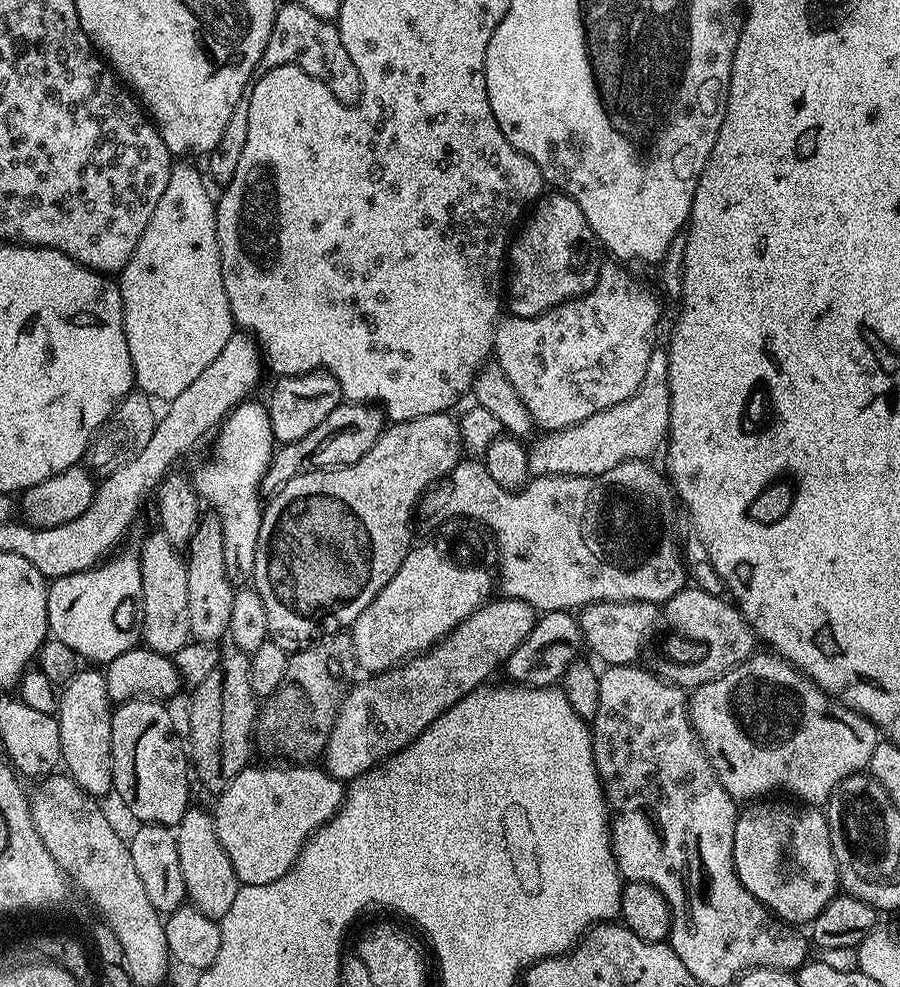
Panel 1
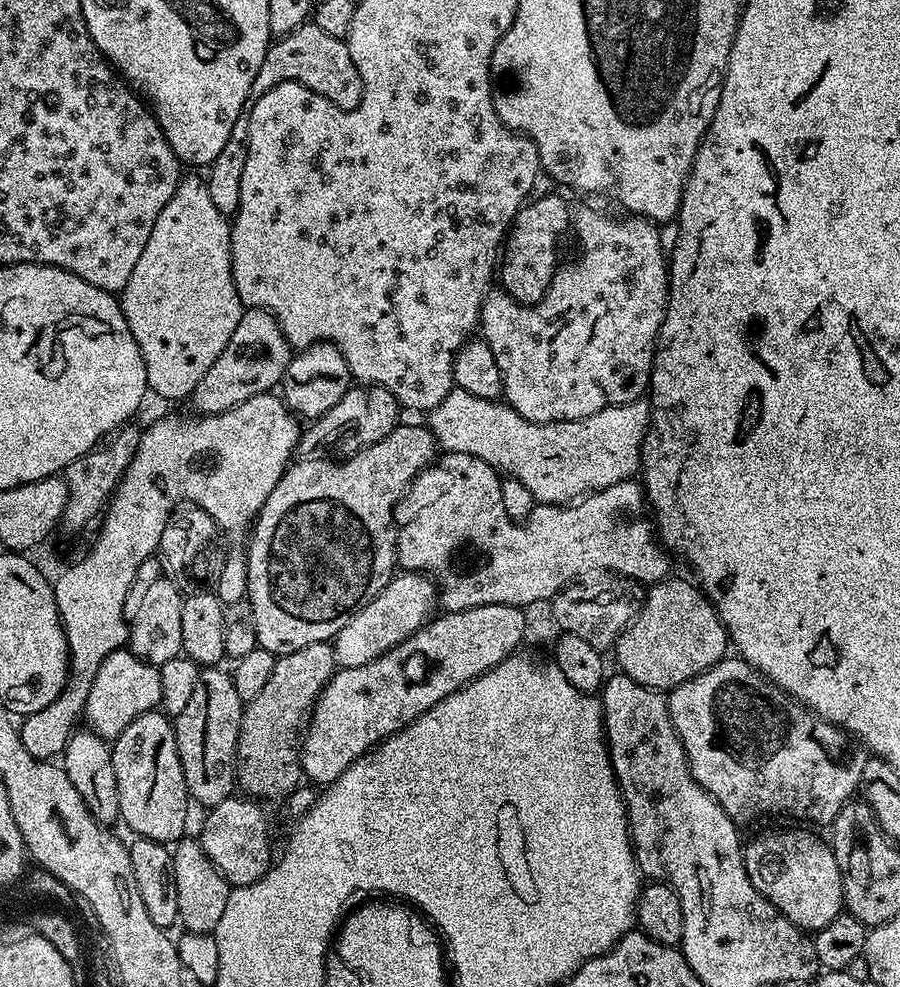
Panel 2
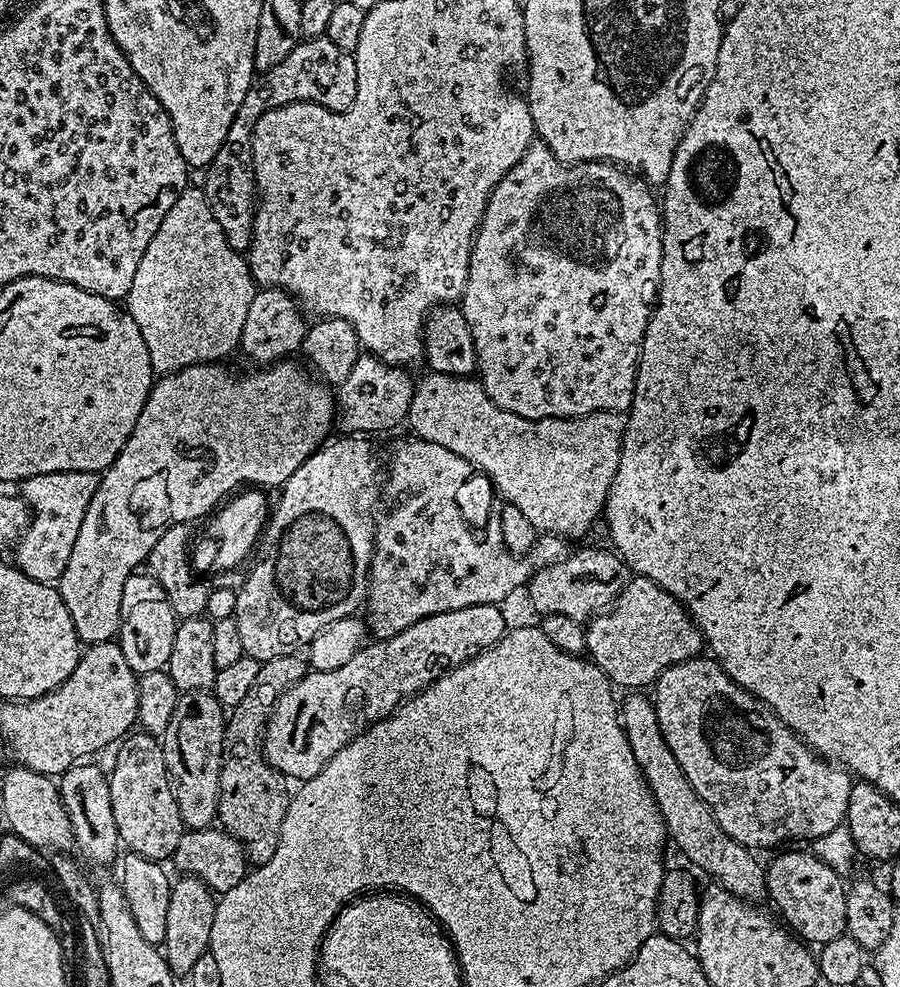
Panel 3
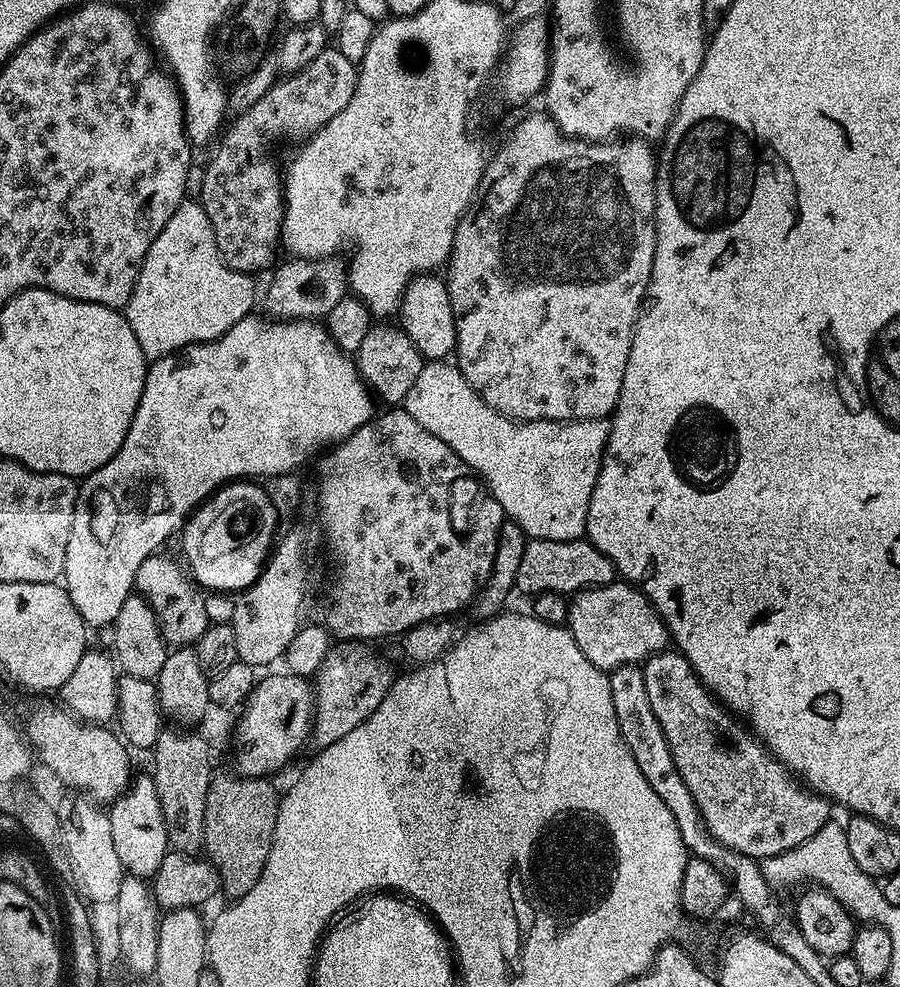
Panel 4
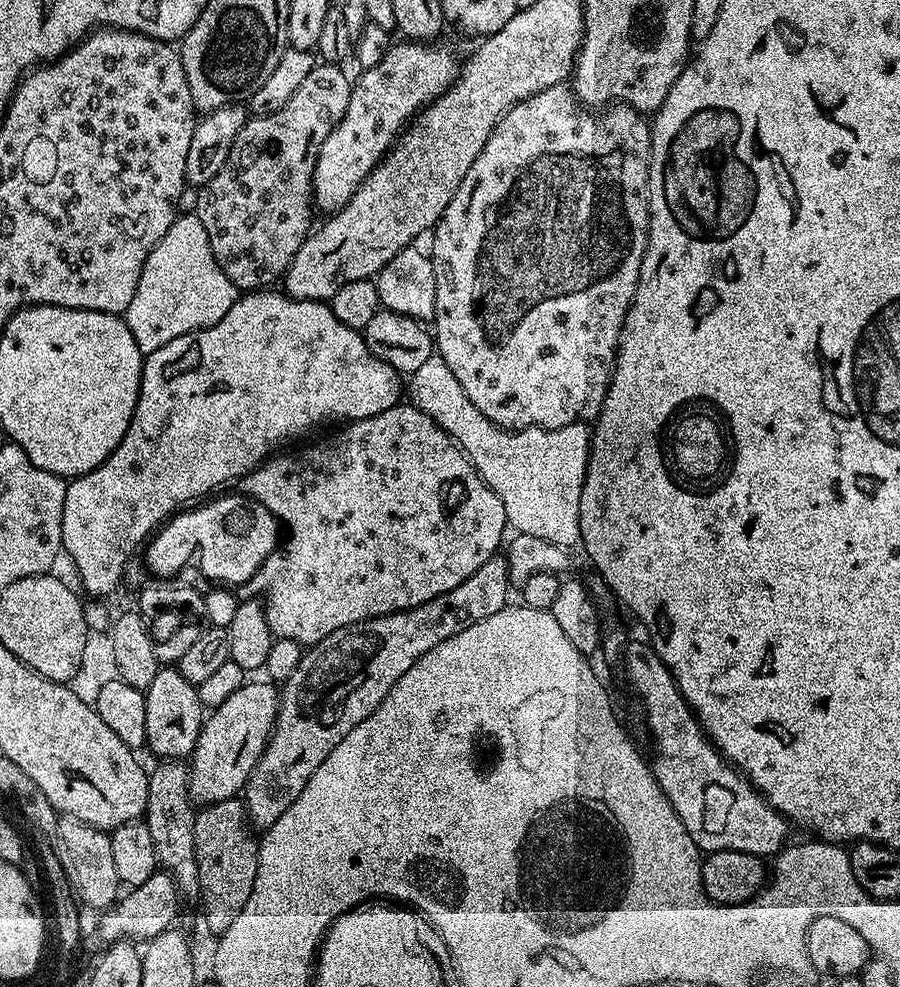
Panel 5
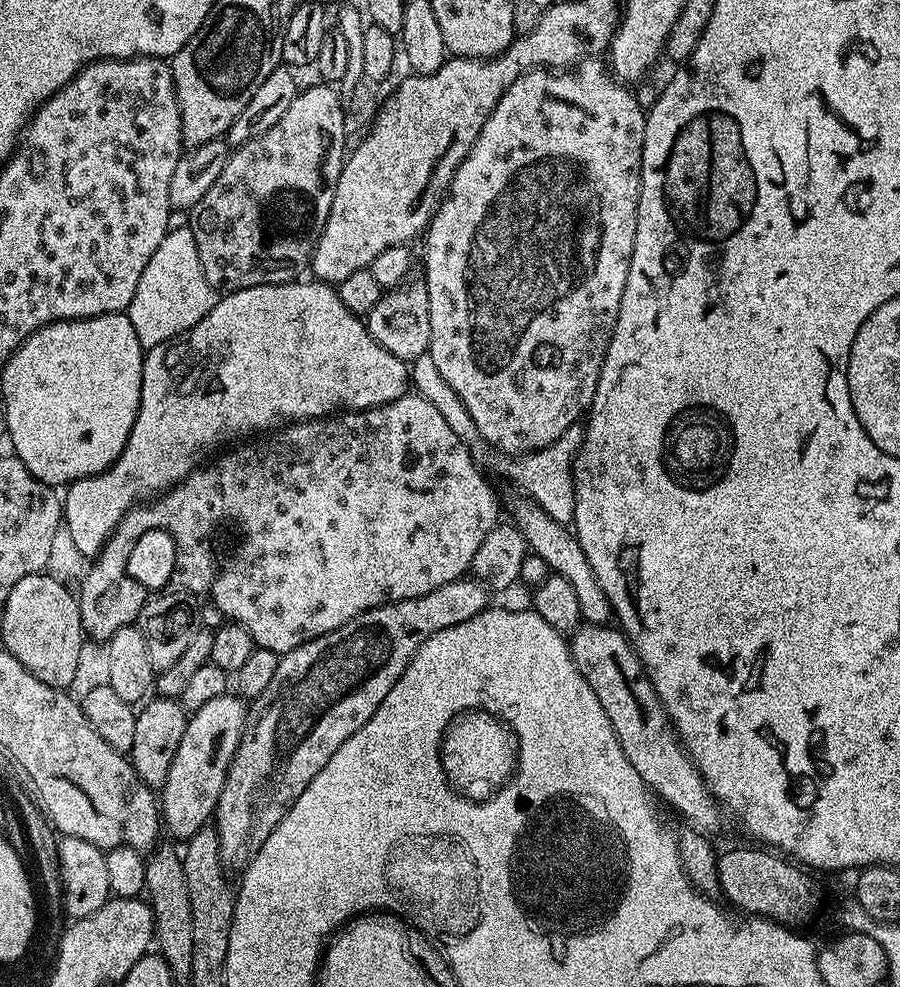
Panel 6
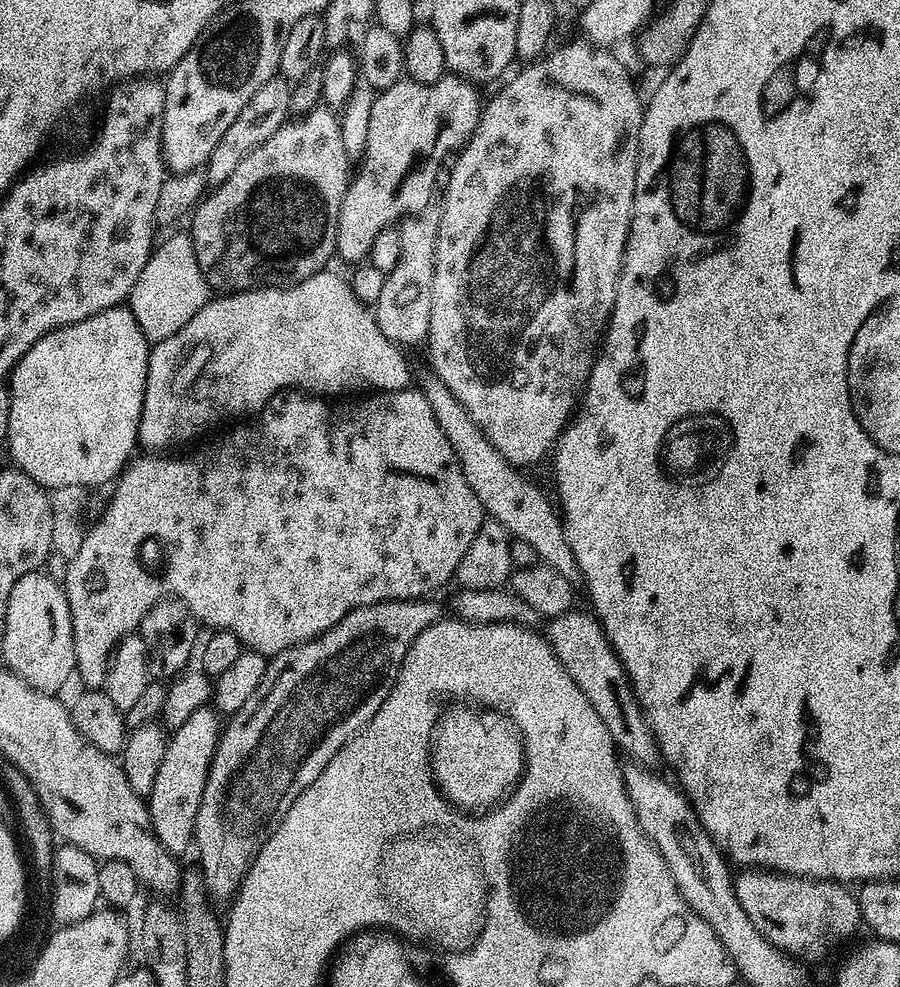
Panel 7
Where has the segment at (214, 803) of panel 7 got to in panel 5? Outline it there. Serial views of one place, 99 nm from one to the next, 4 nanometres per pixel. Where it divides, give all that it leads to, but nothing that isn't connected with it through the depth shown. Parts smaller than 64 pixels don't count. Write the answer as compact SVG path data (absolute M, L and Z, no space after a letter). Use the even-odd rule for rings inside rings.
M497 554L482 562L462 586L454 586L454 590L446 590L446 594L422 602L422 606L342 626L311 645L290 678L279 685L276 727L244 784L242 803L251 827L266 830L278 822L294 798L302 794L314 770L326 762L330 750L379 706L390 694L390 686L414 666L418 657L434 650L438 642L462 634L466 626L474 626L474 622L508 607L505 595L509 587L507 558Z

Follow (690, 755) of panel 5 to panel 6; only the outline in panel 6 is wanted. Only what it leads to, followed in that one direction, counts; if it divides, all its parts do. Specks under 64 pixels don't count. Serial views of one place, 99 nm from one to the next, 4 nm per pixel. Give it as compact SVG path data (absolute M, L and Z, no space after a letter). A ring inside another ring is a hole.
M584 624L571 633L570 647L574 666L578 666L582 678L586 678L586 682L590 682L590 690L594 690L598 702L602 702L602 710L606 710L606 718L610 718L610 726L614 726L614 734L622 746L622 754L626 754L626 758L630 758L630 766L634 766L634 770L638 770L642 782L655 795L657 792L678 815L685 816L692 823L689 825L693 829L705 834L713 834L712 832L718 831L720 812L722 813L721 805L716 803L712 791L705 786L700 772L696 769L692 759L688 757L687 752L684 751L684 746L680 743L680 738L677 736L671 720L664 712L664 705L656 696L654 686L645 674L644 667L641 666L638 654L632 649L628 637L616 626Z

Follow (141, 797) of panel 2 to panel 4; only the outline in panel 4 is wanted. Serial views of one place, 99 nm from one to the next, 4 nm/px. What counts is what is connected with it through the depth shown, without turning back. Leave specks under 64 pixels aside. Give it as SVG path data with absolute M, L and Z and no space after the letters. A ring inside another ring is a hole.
M151 775L139 776L129 783L127 792L111 801L108 817L114 847L125 873L152 878L155 877L158 866L162 866L162 858L166 858L170 850L168 827L162 814L162 802L156 793L155 779Z

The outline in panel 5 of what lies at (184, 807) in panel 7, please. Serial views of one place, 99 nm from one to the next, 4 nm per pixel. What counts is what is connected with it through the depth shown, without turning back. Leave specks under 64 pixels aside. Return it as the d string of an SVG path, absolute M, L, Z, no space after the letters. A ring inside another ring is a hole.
M244 683L241 688L234 690L234 694L230 694L230 698L226 698L226 702L222 702L222 706L207 713L187 765L188 798L193 805L226 802L243 793L244 784L276 727L278 688L275 683L263 683Z

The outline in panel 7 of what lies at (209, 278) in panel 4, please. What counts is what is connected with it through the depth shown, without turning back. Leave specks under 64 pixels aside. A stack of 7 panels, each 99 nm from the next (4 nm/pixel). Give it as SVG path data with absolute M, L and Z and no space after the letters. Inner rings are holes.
M182 231L164 244L153 247L146 266L142 266L142 274L138 274L138 282L134 282L134 290L129 294L126 304L131 308L138 326L142 326L142 334L150 342L170 338L170 334L178 334L198 310L208 303L210 289L202 270L198 266L198 258L194 254L191 235Z

